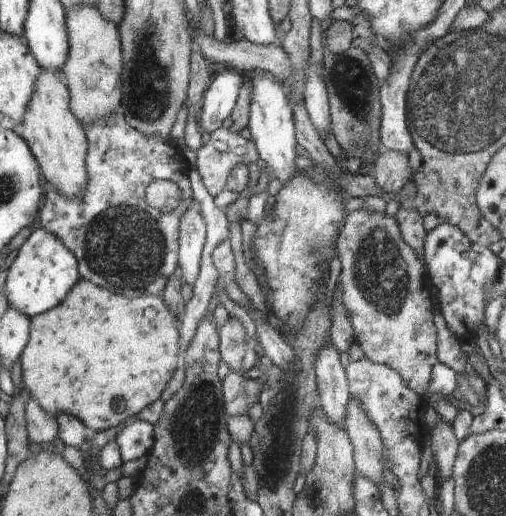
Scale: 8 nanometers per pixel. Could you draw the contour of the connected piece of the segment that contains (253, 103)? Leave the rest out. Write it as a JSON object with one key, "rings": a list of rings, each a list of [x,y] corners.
{"rings":[[[257,73],[250,81],[251,97],[249,106],[248,130],[257,148],[259,158],[272,169],[282,185],[295,176],[298,169],[294,165],[296,155],[296,136],[294,136],[295,116],[292,116],[284,88],[274,82],[270,73]]]}

